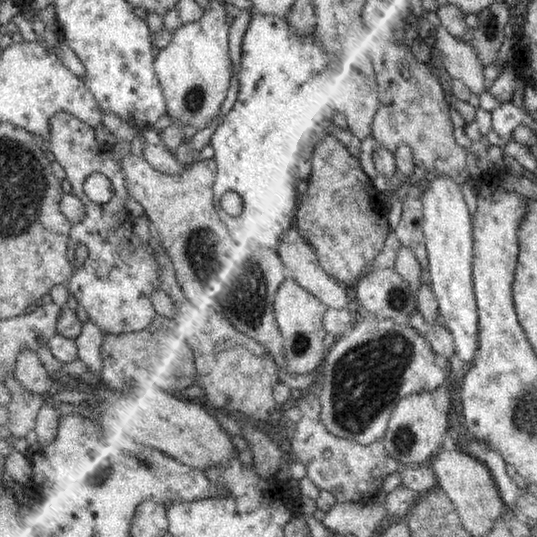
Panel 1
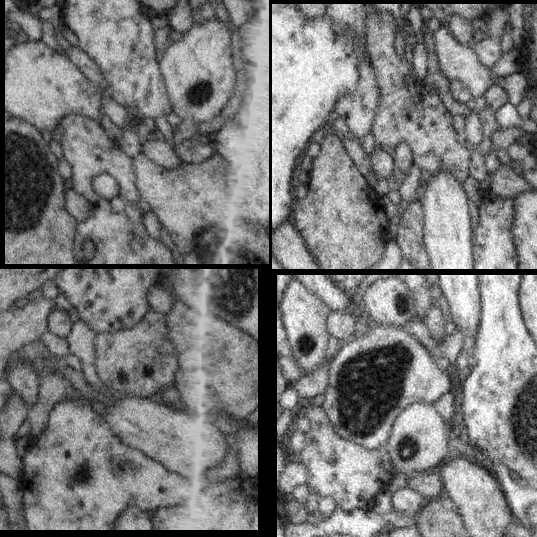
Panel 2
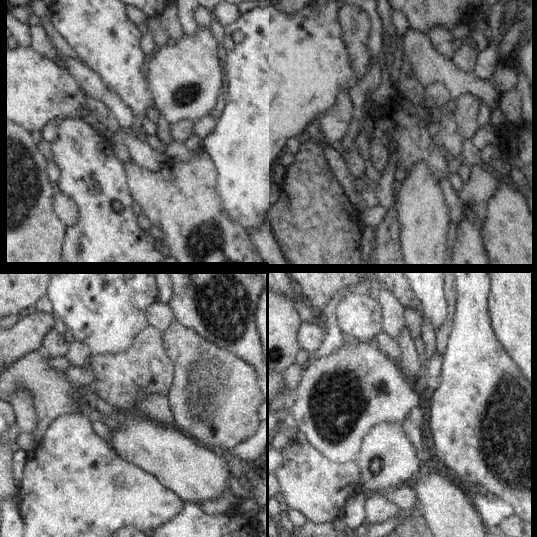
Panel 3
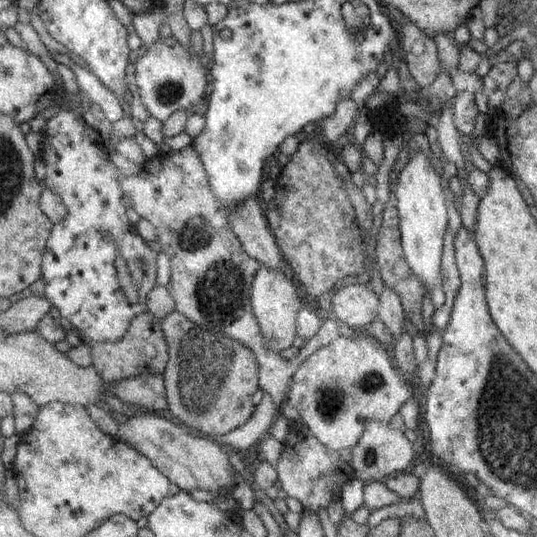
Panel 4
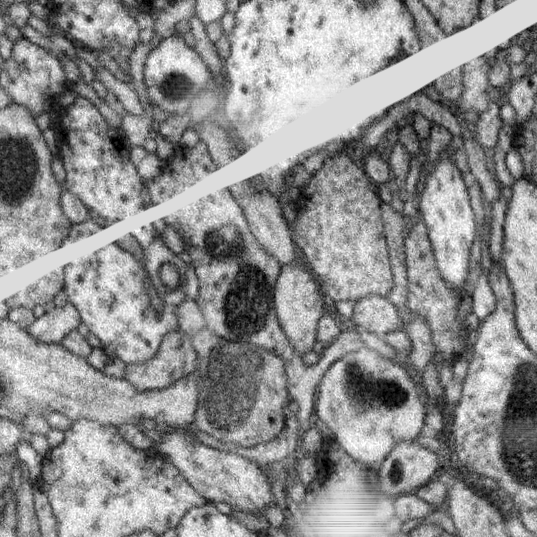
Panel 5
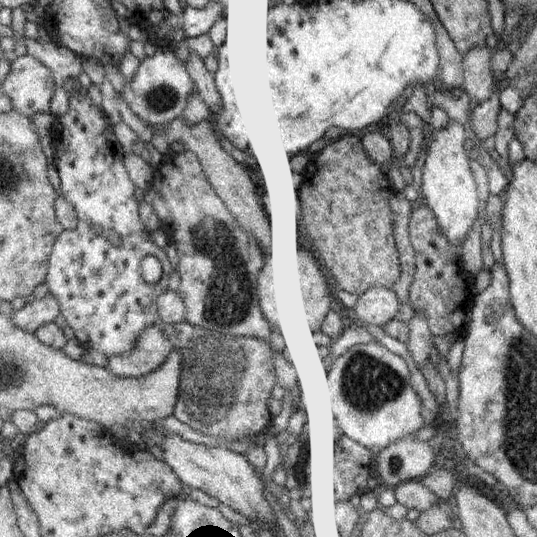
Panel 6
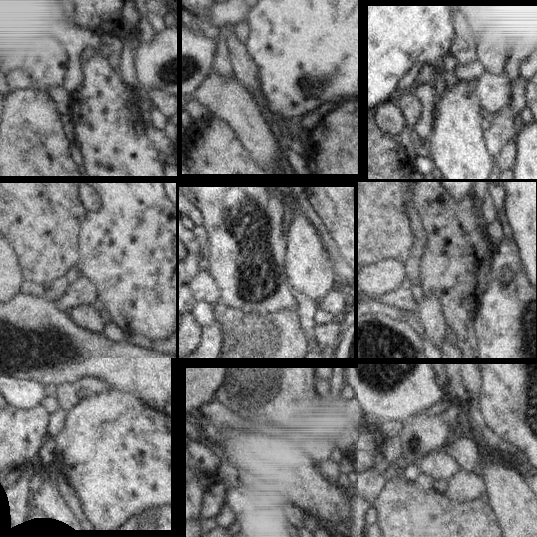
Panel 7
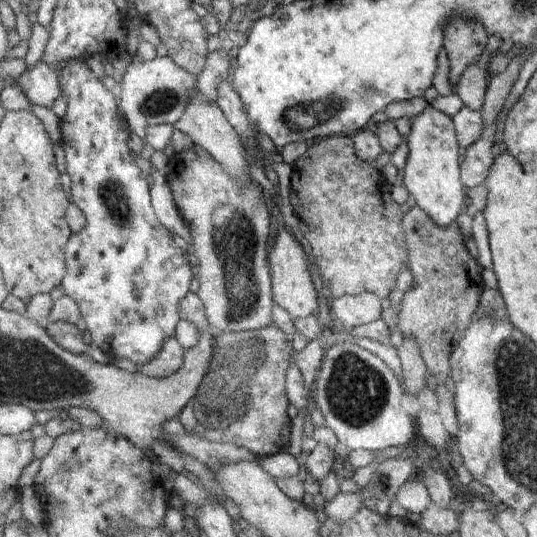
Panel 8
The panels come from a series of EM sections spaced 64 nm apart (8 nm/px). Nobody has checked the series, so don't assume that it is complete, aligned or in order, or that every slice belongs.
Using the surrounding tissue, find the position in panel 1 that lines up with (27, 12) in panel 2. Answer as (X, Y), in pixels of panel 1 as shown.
(21, 15)

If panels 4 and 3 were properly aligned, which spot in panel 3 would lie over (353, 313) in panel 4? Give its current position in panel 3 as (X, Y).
(354, 325)

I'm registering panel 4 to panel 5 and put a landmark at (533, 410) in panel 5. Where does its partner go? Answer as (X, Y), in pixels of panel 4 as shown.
(505, 398)

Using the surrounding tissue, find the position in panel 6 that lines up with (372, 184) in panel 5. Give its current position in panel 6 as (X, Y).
(375, 167)

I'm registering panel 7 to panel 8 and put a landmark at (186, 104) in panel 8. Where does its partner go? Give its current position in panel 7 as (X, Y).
(201, 73)

